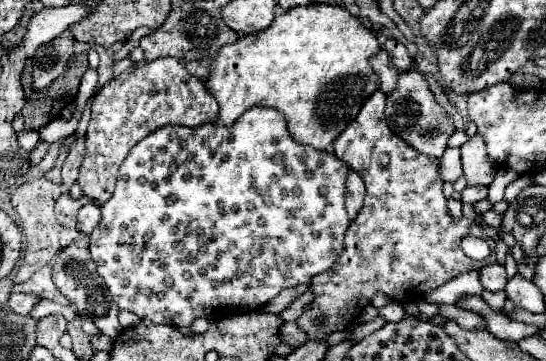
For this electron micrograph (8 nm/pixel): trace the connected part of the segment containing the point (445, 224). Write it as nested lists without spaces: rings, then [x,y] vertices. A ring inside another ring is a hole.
[[[377,90],[371,94],[371,98],[363,104],[363,110],[357,114],[355,122],[343,130],[343,134],[333,142],[335,156],[343,162],[347,162],[349,168],[353,168],[365,182],[367,194],[363,200],[363,208],[351,220],[347,234],[345,234],[345,244],[343,252],[339,254],[337,262],[333,264],[331,270],[325,270],[323,274],[317,274],[309,282],[309,292],[313,292],[313,302],[303,308],[303,314],[297,320],[297,326],[307,334],[307,340],[325,340],[333,332],[345,330],[353,318],[361,314],[361,310],[371,304],[371,298],[377,292],[385,292],[391,300],[405,302],[405,300],[417,300],[423,298],[425,292],[435,290],[455,278],[461,272],[469,270],[481,270],[487,264],[495,264],[495,240],[485,234],[485,230],[479,224],[473,224],[467,218],[453,220],[449,216],[445,196],[443,196],[443,180],[437,172],[437,158],[433,156],[423,156],[415,148],[411,148],[407,142],[403,142],[399,136],[395,136],[385,118],[385,94]],[[383,158],[389,160],[387,166],[383,166]],[[463,236],[477,236],[489,242],[491,254],[485,260],[471,260],[469,256],[463,254],[459,242]],[[319,318],[327,318],[323,324],[319,324]]]

